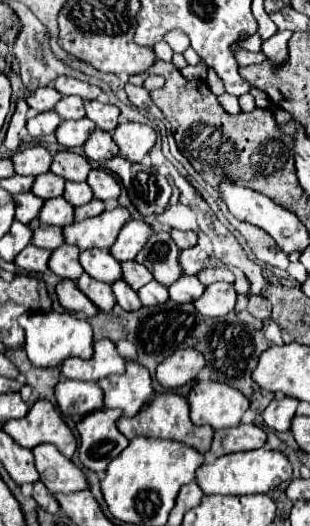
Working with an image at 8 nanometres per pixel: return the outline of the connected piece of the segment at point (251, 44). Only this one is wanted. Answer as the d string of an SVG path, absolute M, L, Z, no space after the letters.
M258 32L248 38L246 41L238 41L230 46L230 50L234 55L236 50L241 48L251 52L261 51L262 40Z

